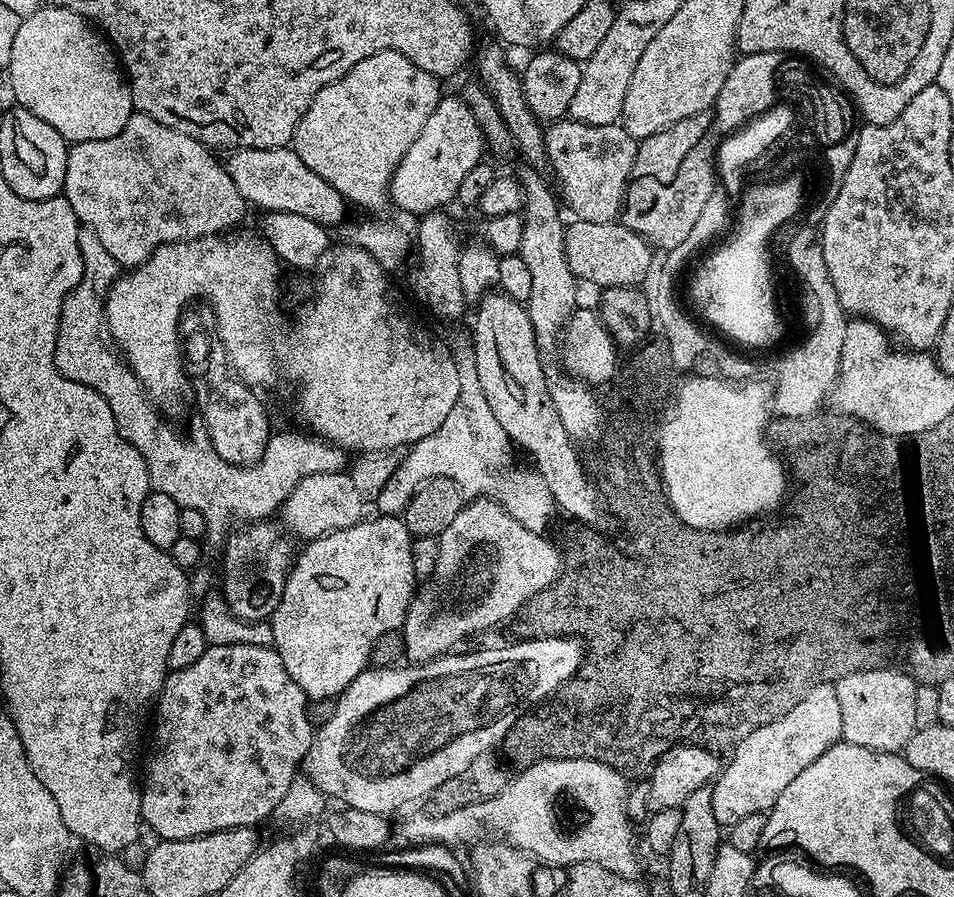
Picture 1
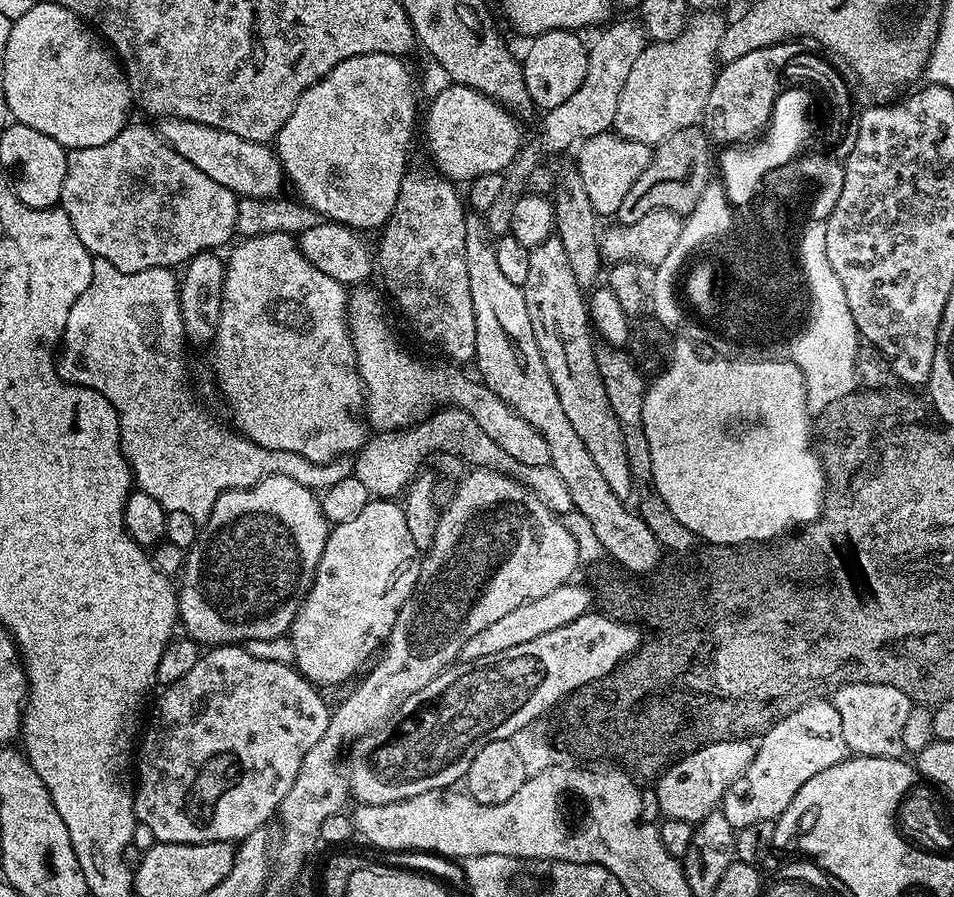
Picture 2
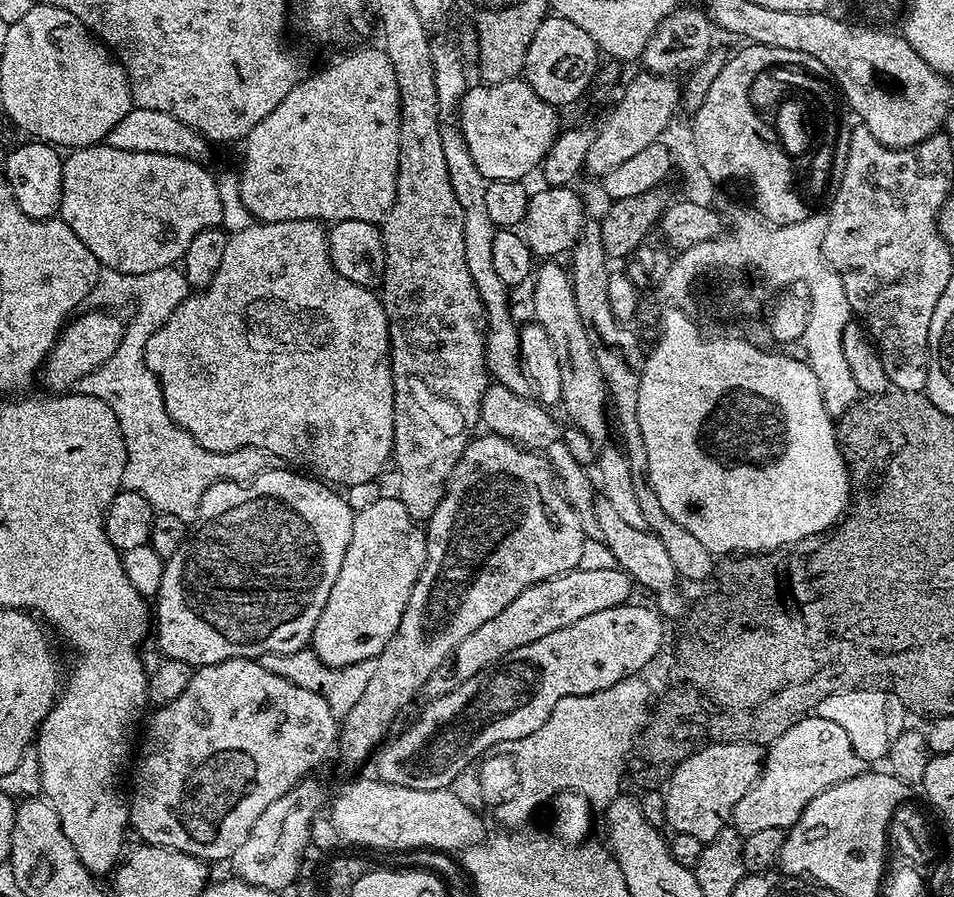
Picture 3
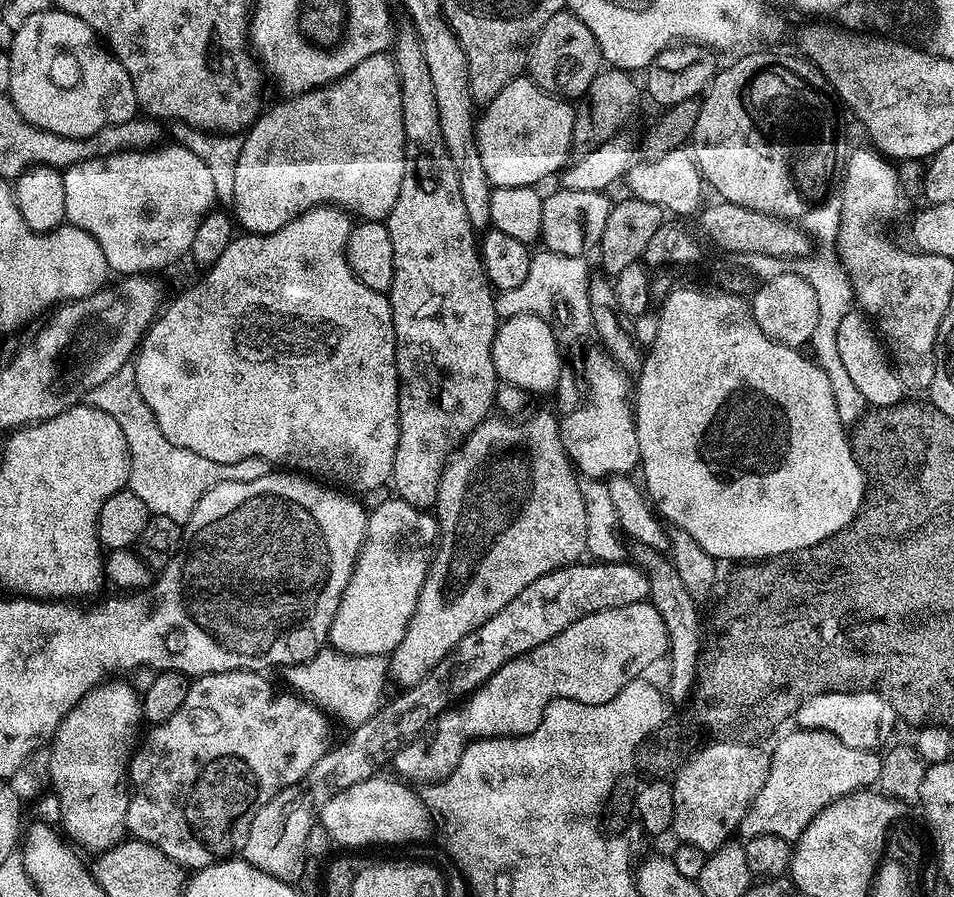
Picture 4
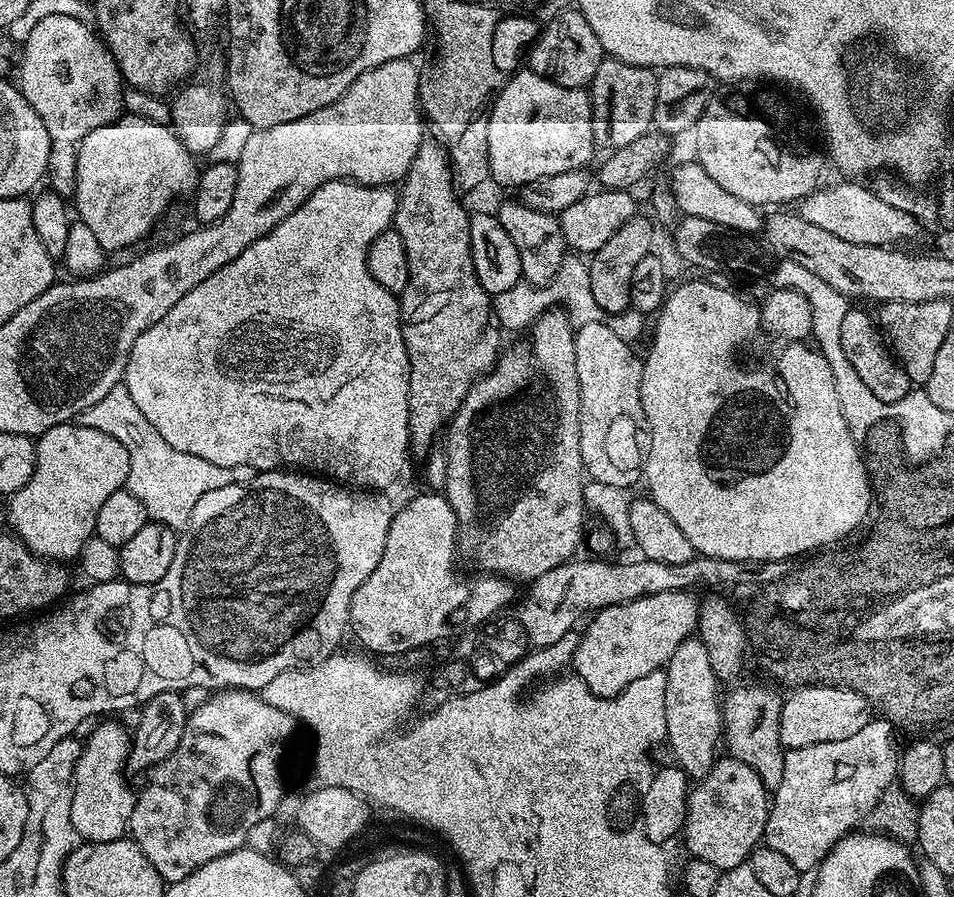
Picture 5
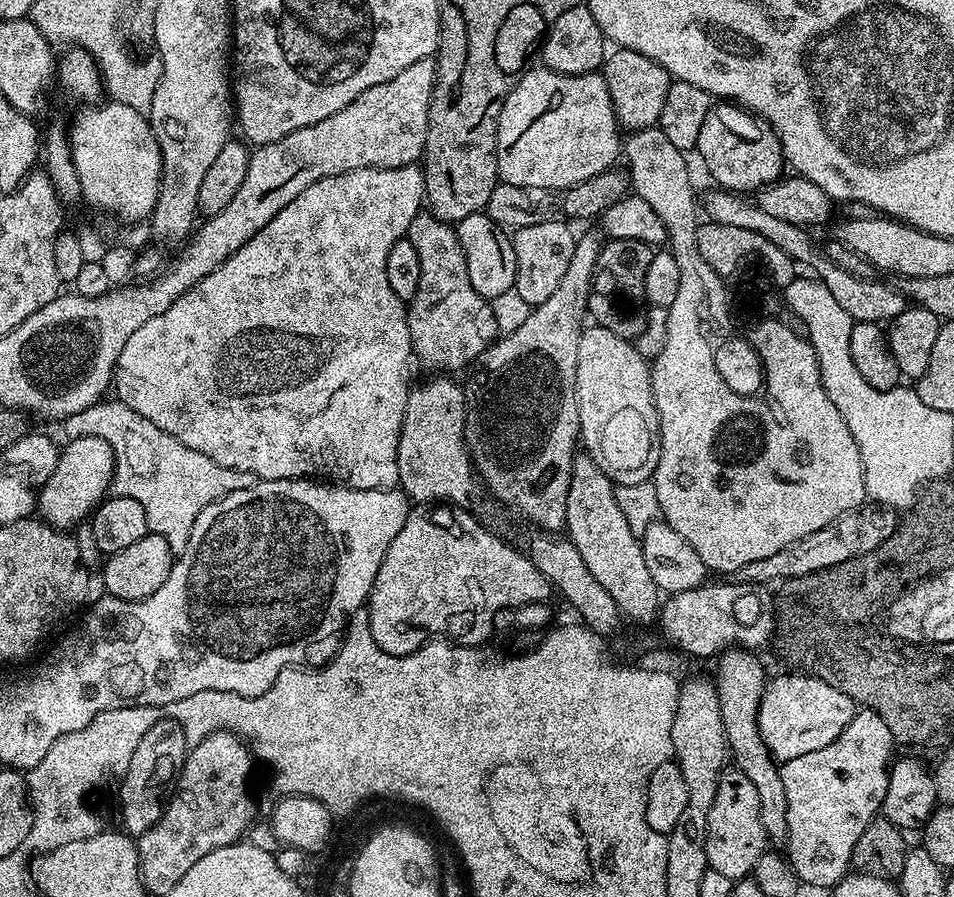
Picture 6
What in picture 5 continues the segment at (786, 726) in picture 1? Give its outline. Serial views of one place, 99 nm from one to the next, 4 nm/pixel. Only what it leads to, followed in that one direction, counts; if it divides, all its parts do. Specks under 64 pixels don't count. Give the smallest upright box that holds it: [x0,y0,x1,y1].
[763,718,898,874]

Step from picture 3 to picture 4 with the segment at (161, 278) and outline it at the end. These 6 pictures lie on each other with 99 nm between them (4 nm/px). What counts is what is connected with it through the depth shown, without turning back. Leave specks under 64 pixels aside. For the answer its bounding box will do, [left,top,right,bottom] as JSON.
[86,366,270,526]

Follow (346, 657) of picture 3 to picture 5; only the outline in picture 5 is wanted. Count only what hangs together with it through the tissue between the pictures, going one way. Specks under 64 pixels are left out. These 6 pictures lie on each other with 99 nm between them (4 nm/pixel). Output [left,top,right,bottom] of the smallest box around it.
[348,494,513,656]

